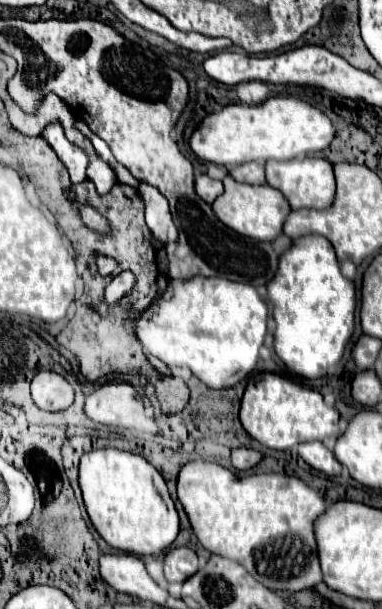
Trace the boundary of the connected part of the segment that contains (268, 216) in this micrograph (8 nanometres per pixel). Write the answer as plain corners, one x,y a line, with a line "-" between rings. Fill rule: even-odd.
229,175
223,179
223,185
225,185
225,193
219,195
211,205
221,223
231,227
239,235
251,237
255,241
273,241
283,233
283,223
291,213
291,207
281,191
269,185
237,183

